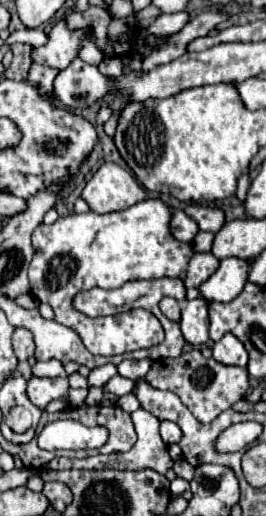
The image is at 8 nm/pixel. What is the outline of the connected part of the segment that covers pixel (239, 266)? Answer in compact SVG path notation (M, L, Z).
M223 258L219 270L199 286L201 298L207 302L235 300L247 282L249 262L241 258Z

